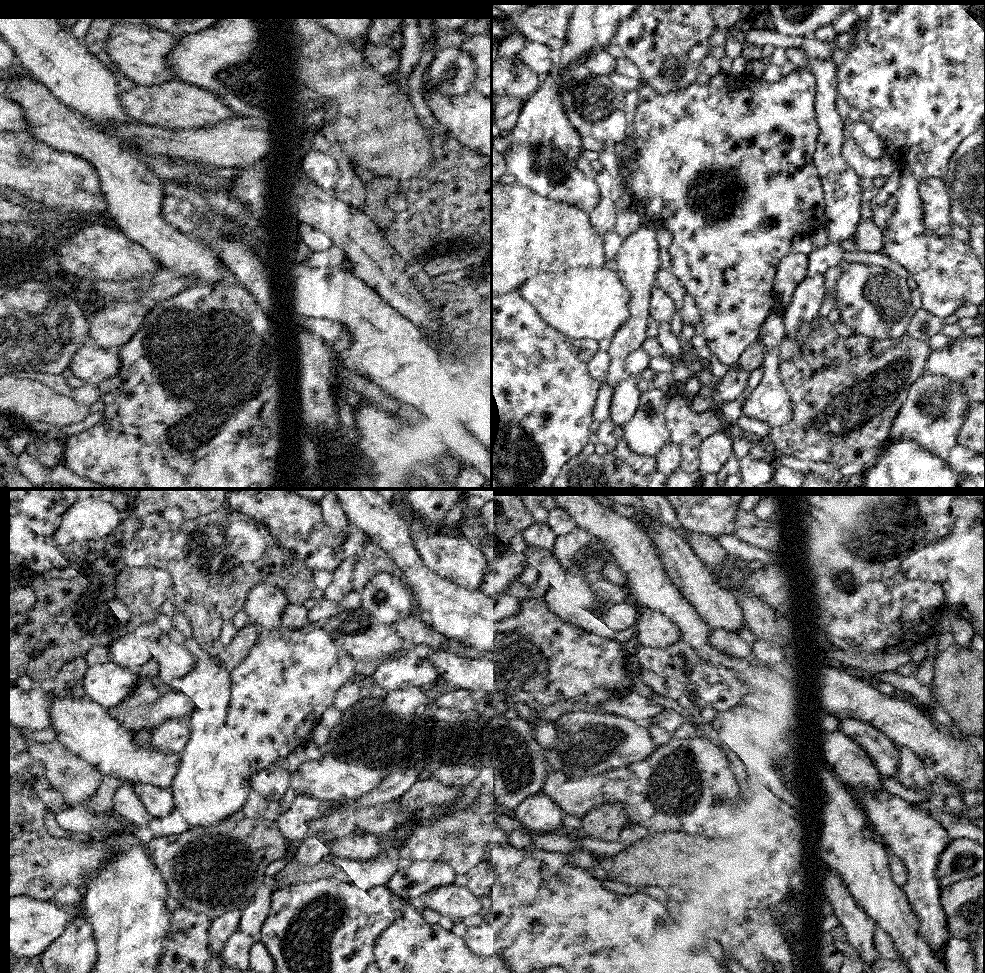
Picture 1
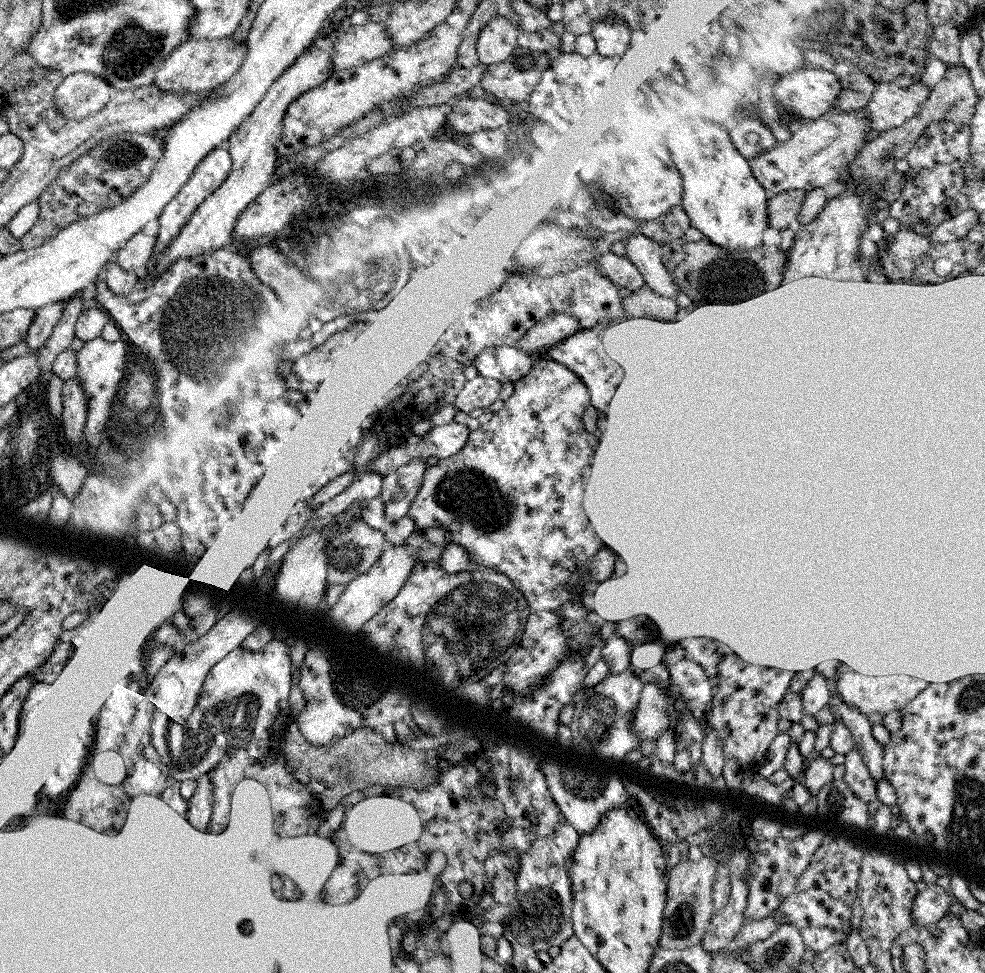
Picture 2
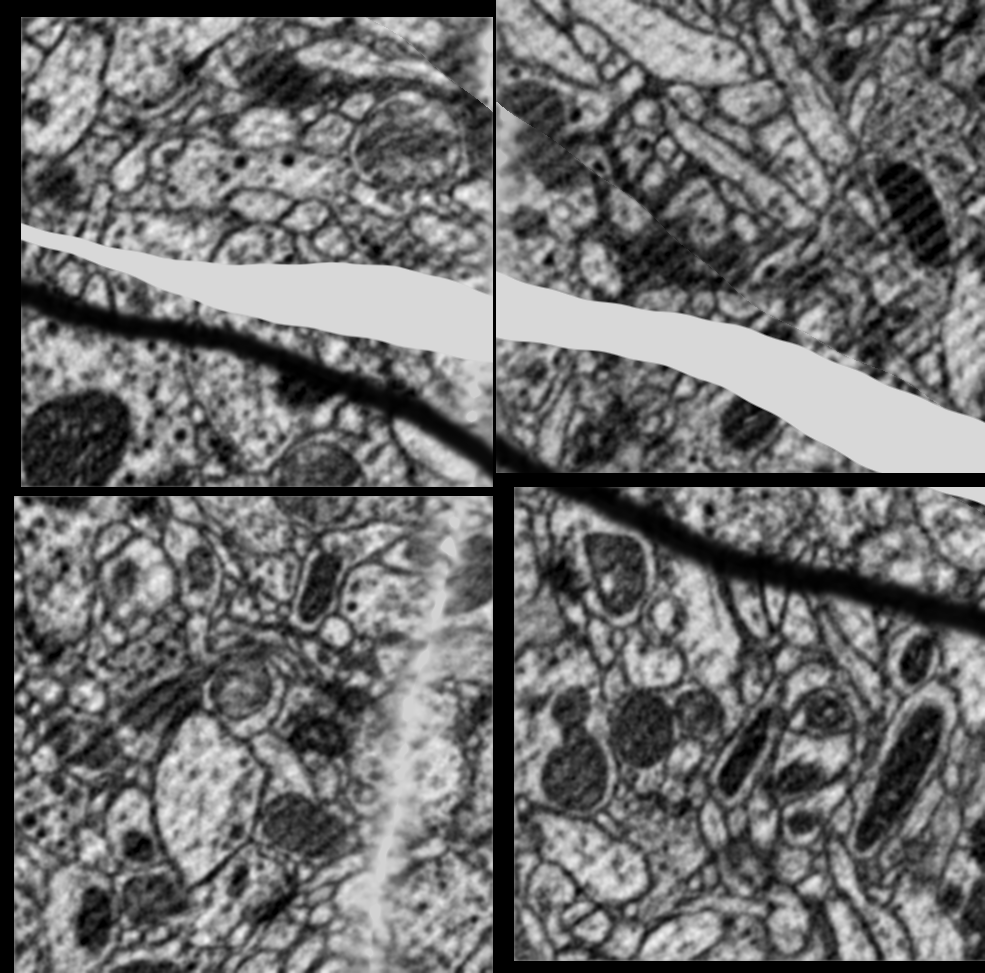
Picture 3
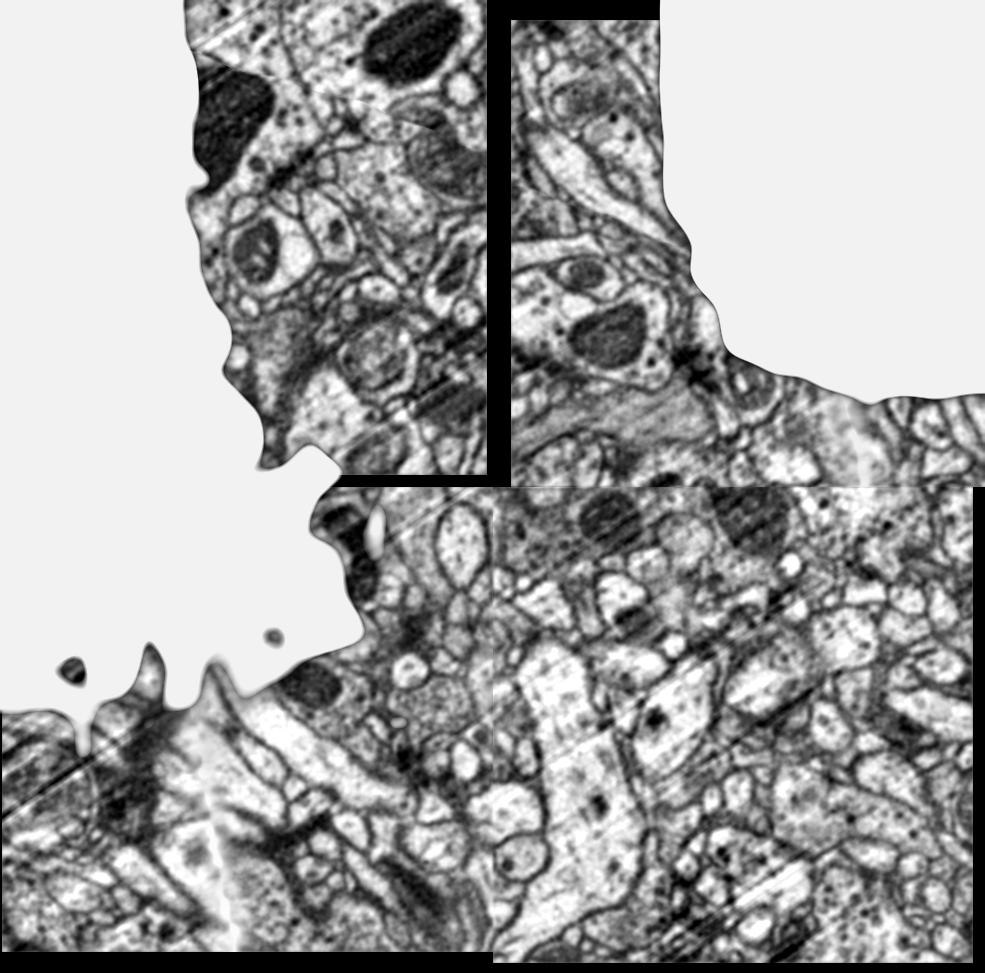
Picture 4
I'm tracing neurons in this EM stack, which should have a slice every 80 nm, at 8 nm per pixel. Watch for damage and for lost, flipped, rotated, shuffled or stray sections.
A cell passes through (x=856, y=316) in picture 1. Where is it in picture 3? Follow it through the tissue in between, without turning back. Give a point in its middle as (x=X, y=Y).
(x=200, y=573)

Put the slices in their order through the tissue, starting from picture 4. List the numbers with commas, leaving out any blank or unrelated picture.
4, 3, 2, 1

